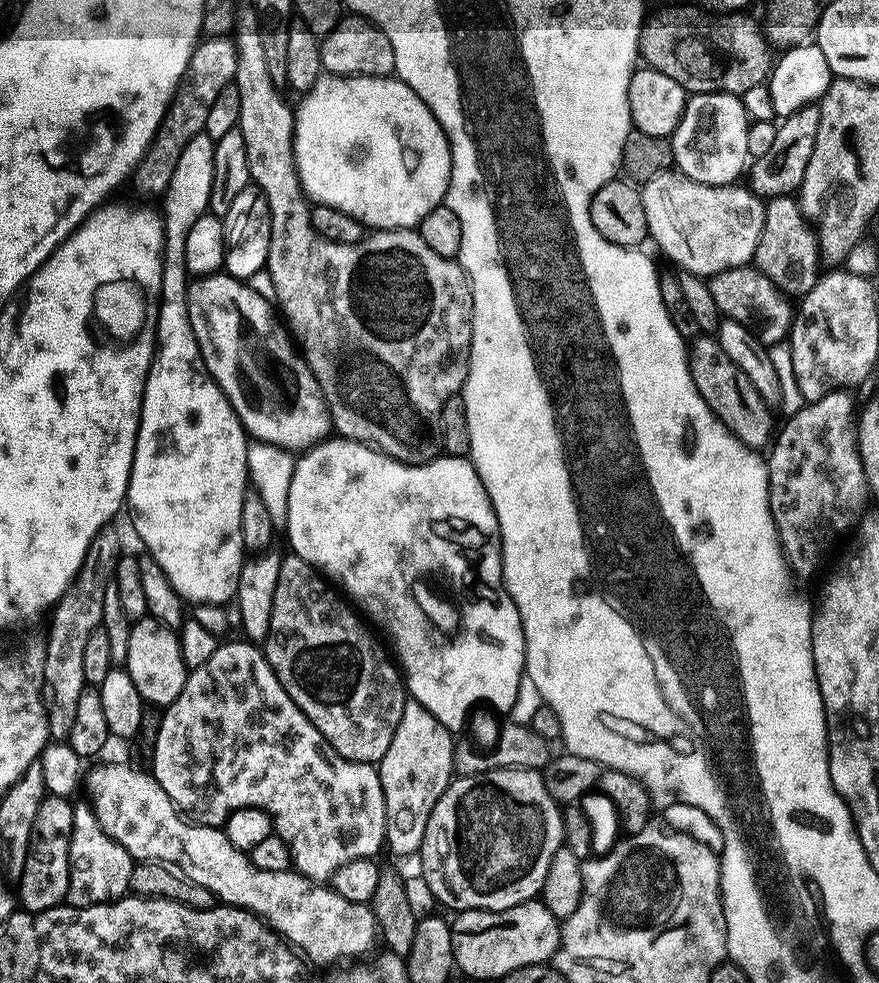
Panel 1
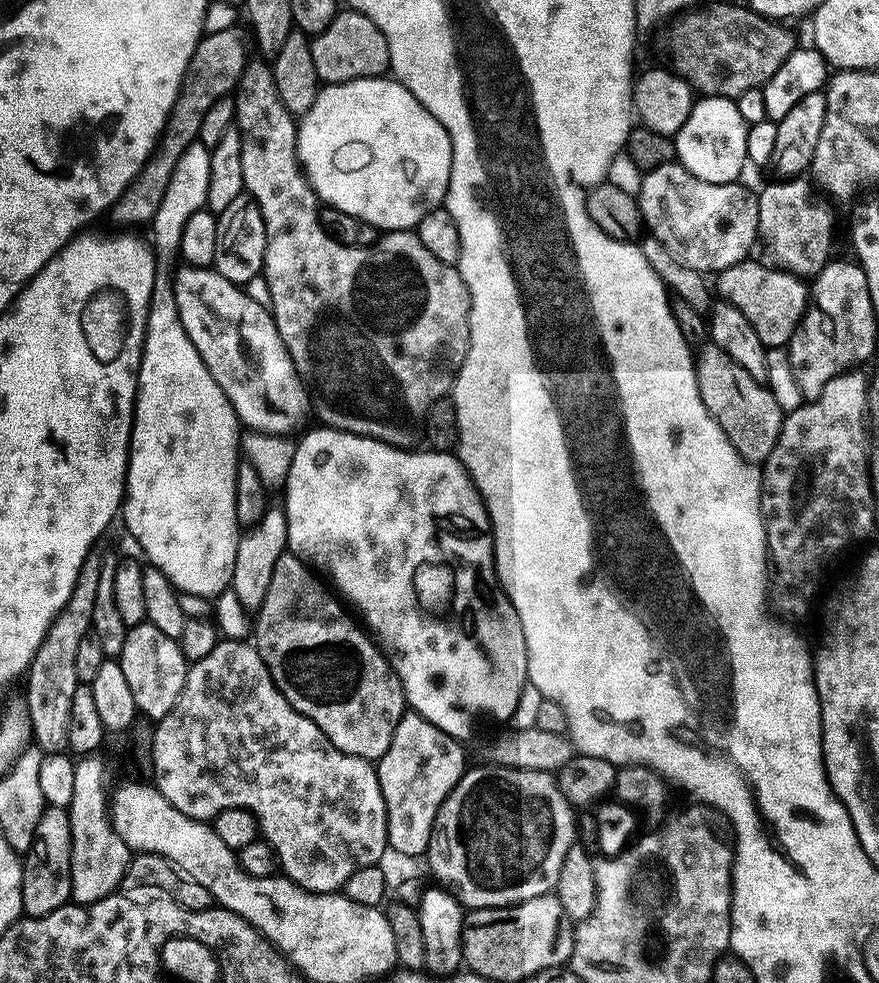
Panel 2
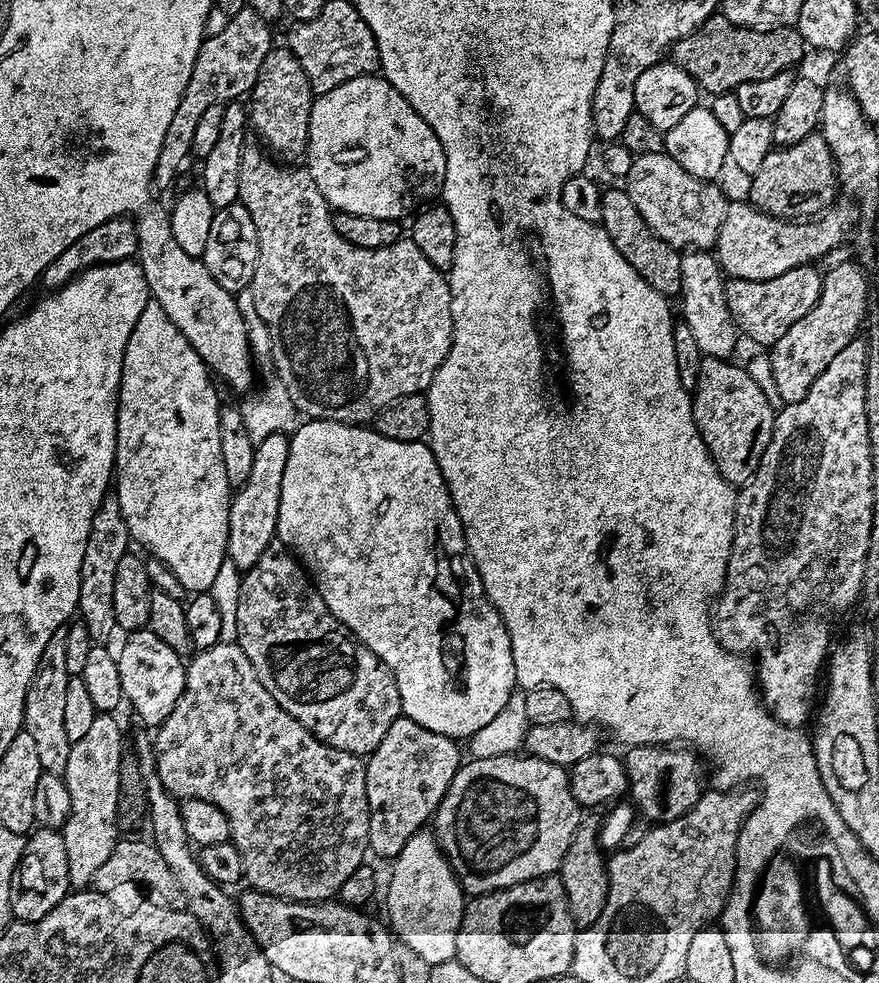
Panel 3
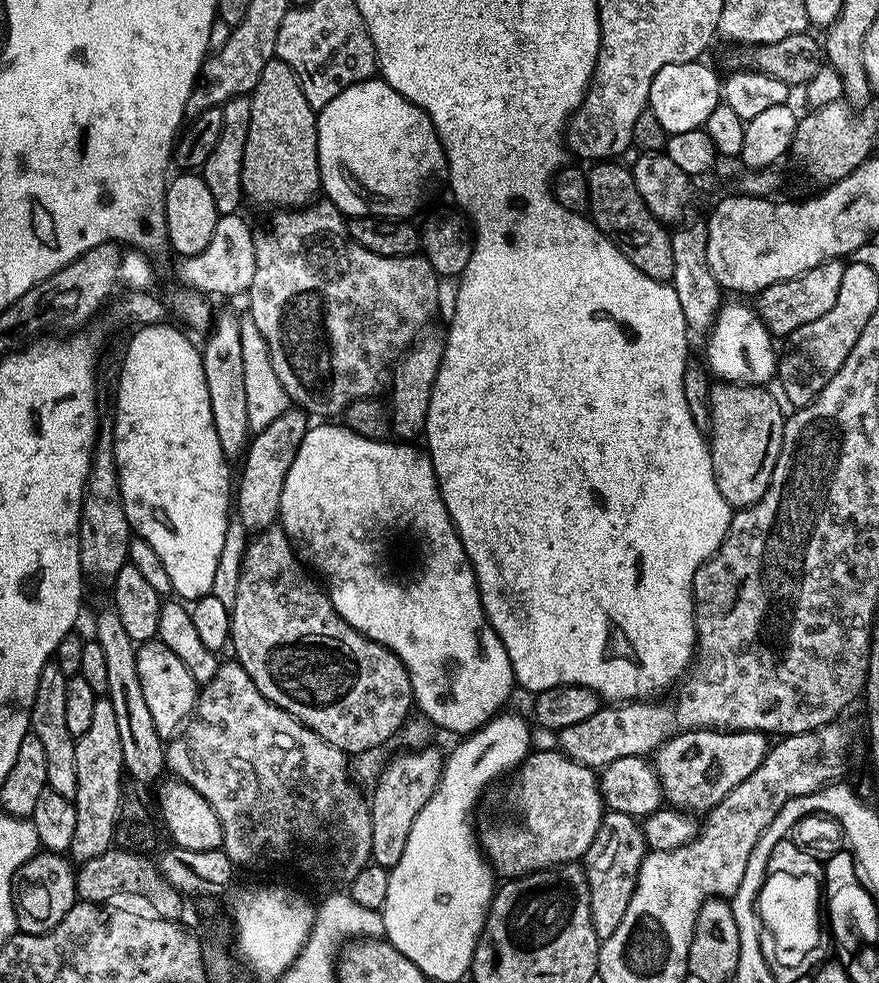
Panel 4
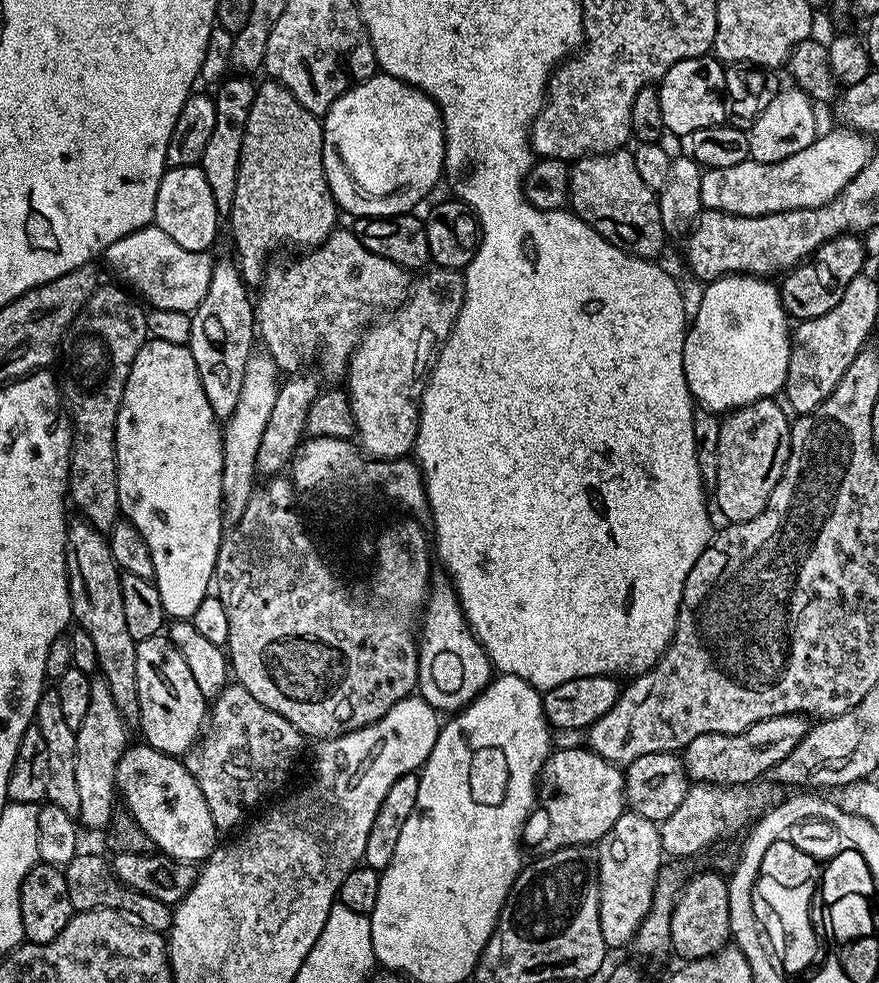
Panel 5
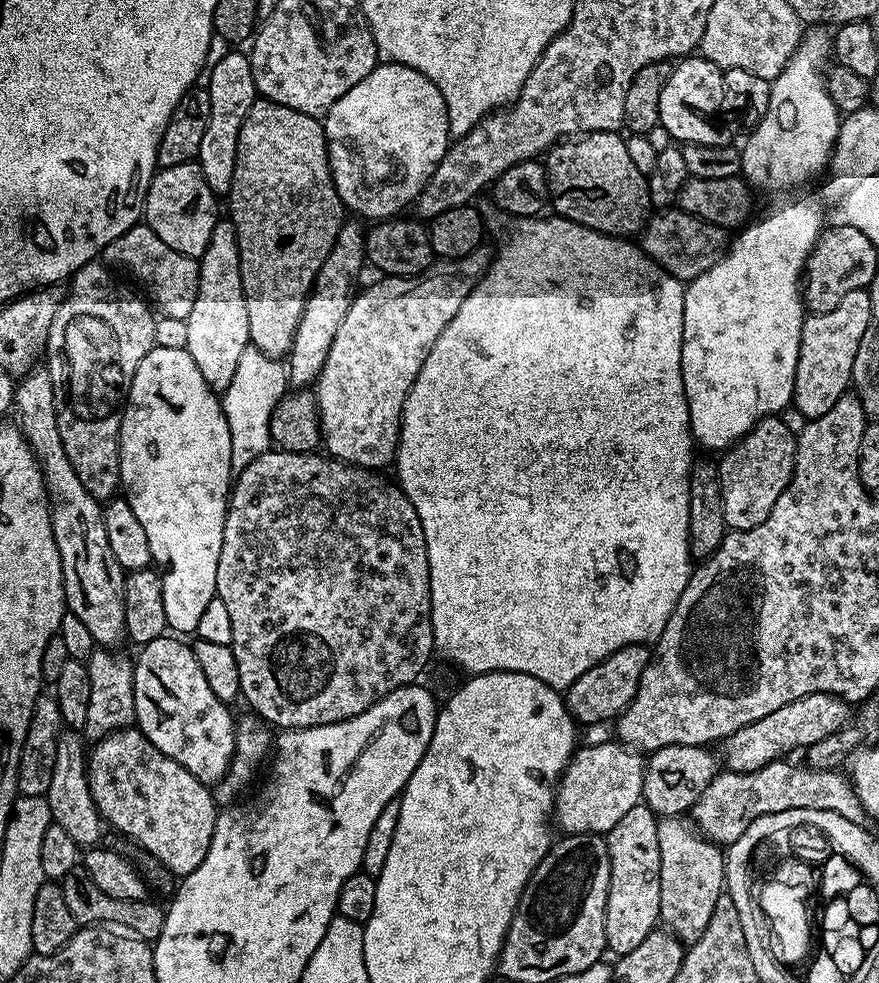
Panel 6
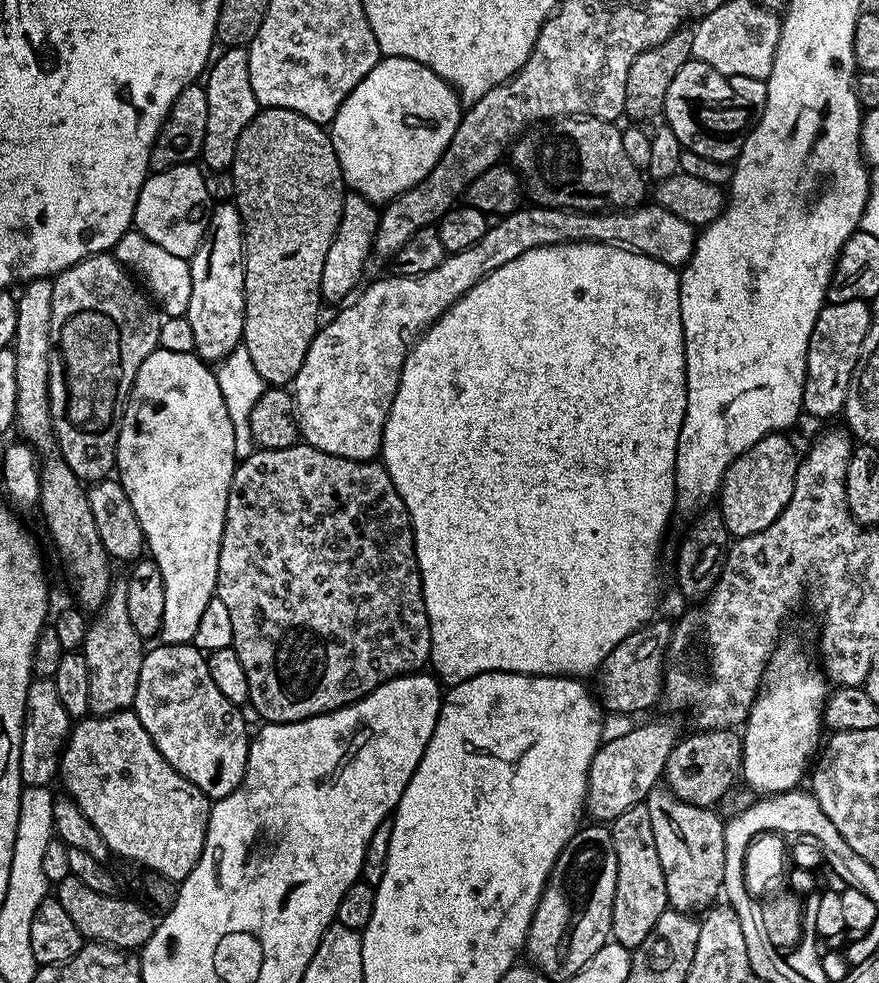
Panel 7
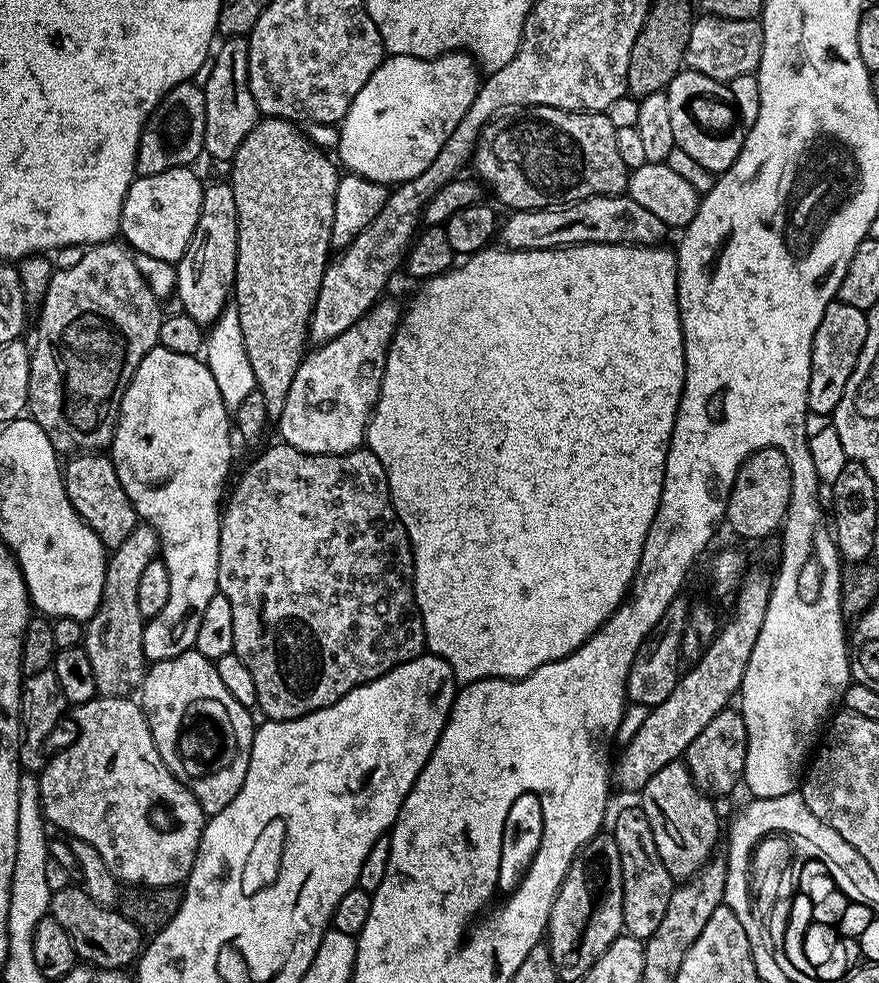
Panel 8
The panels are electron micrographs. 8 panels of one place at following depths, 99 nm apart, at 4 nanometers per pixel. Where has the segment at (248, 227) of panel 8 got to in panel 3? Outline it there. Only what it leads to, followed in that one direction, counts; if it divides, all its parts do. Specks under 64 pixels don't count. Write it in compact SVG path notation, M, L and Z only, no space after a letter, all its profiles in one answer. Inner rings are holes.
M273 47L266 62L262 62L262 70L250 93L250 100L253 100L252 108L250 104L250 124L260 131L261 138L277 152L277 157L285 156L288 159L285 161L292 162L295 156L305 155L313 99L312 83L291 47Z

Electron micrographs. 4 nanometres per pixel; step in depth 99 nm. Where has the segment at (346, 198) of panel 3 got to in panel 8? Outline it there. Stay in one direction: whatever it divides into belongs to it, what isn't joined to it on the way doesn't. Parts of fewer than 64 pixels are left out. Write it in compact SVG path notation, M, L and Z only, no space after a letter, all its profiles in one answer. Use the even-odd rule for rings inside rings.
M446 52L432 60L423 60L417 56L389 55L380 63L378 70L370 74L366 86L358 90L354 102L350 102L350 110L338 125L339 163L344 163L351 175L385 186L399 186L407 180L418 178L418 174L422 174L422 170L426 170L426 166L438 158L446 138L450 138L450 134L454 134L454 126L462 122L462 114L470 110L470 102L474 102L481 83L481 69L466 52Z

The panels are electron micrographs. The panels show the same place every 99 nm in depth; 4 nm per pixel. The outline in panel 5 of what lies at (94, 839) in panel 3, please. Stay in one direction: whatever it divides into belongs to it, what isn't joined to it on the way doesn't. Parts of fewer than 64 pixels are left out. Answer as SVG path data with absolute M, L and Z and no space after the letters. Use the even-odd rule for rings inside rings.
M103 678L92 680L90 686L90 706L86 710L86 718L82 726L76 729L76 753L78 754L78 802L80 803L79 823L88 828L107 829L112 810L118 800L116 791L116 771L125 748L129 747L129 729L126 727L122 714L118 714L118 706L110 694L110 686L106 686Z

